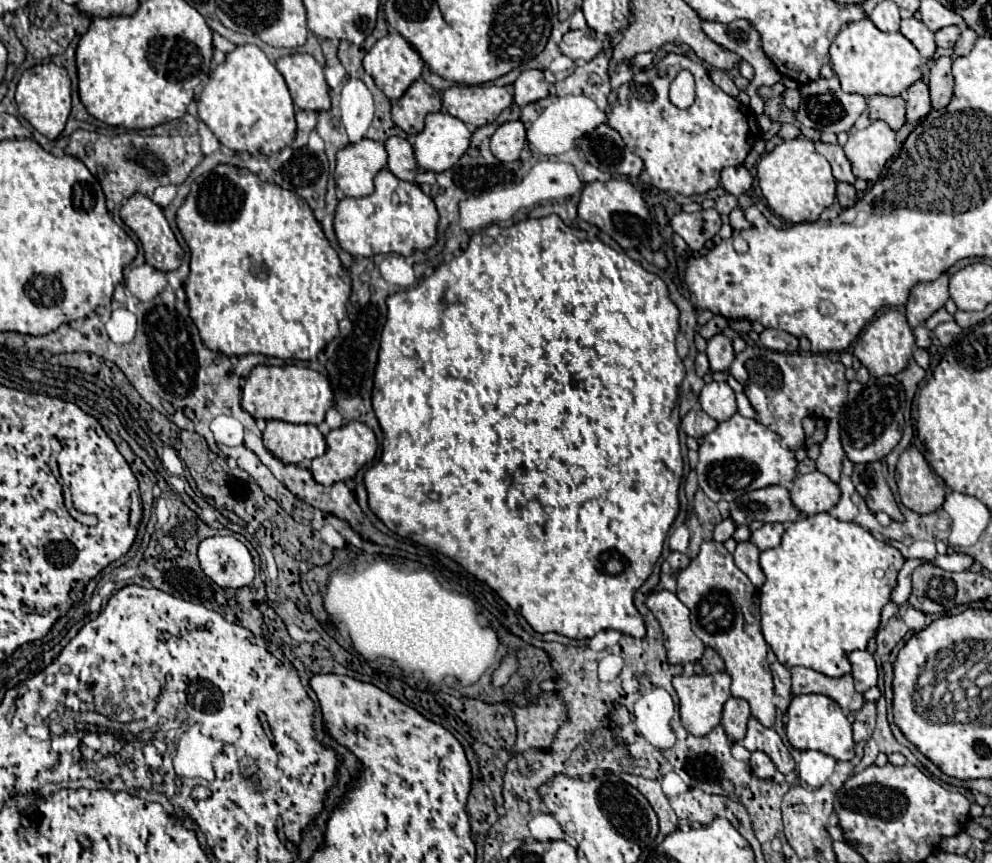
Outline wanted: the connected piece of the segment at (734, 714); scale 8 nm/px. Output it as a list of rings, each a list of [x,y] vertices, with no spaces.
[[[730,697],[724,705],[724,713],[722,713],[722,727],[726,729],[726,733],[730,735],[730,739],[740,741],[746,735],[746,723],[750,719],[750,709],[748,709],[748,701],[740,699],[740,697]]]

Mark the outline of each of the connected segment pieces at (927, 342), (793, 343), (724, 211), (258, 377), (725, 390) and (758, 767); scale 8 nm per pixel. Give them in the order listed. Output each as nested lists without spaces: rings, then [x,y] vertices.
[[[918,325],[914,329],[914,337],[916,337],[916,345],[922,349],[928,349],[932,345],[932,331],[928,331],[924,325]]]
[[[764,329],[760,333],[760,343],[774,351],[778,351],[778,349],[796,351],[798,349],[798,339],[786,331],[780,331],[780,329]]]
[[[726,193],[726,195],[722,195],[722,197],[716,199],[716,211],[720,215],[728,215],[736,205],[738,205],[738,197],[730,195],[730,193]]]
[[[258,365],[242,389],[242,409],[254,419],[278,419],[288,423],[320,425],[326,411],[334,405],[332,385],[326,375],[298,365]]]
[[[712,381],[700,393],[700,407],[718,423],[736,413],[736,395],[726,381]]]
[[[754,751],[750,757],[750,763],[752,763],[752,773],[760,779],[770,779],[776,773],[776,765],[772,765],[772,759],[766,753]]]

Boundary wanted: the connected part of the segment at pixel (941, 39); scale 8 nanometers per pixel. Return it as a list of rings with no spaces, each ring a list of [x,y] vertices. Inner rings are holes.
[[[956,25],[944,27],[944,29],[936,31],[936,45],[938,47],[954,47],[958,37],[960,37],[960,29]]]

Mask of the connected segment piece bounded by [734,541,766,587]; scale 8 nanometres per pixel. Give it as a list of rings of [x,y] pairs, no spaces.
[[[744,541],[744,543],[738,543],[738,547],[734,551],[734,561],[736,561],[738,569],[742,569],[756,587],[762,587],[766,577],[760,569],[758,555],[760,555],[760,549],[756,549],[756,545],[752,545],[752,541]]]

